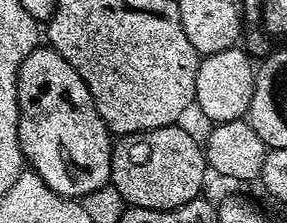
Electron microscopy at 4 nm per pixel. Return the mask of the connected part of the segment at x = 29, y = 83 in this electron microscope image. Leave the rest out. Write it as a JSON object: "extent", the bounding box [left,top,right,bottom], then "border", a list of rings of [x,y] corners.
{"extent":[18,47,112,198],"border":[[[52,47],[33,48],[18,71],[18,141],[23,161],[56,194],[85,198],[110,184],[112,133],[100,118],[84,78]]]}

